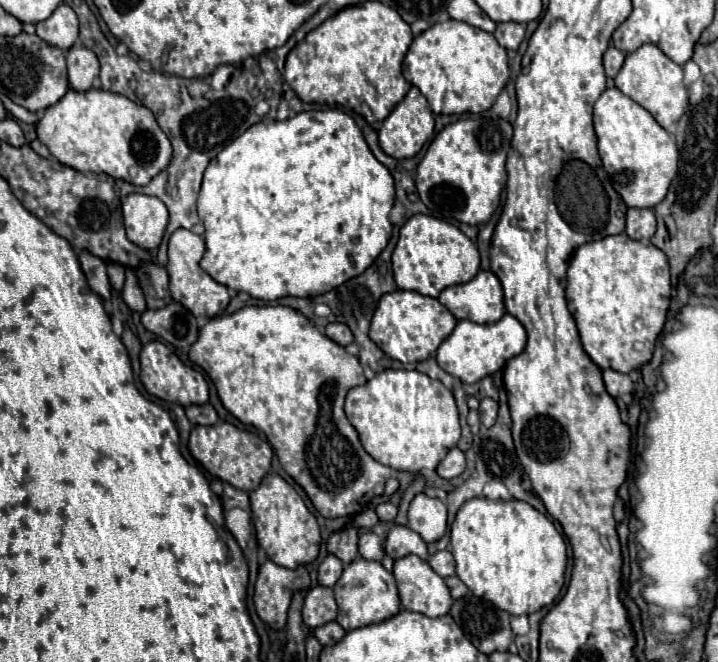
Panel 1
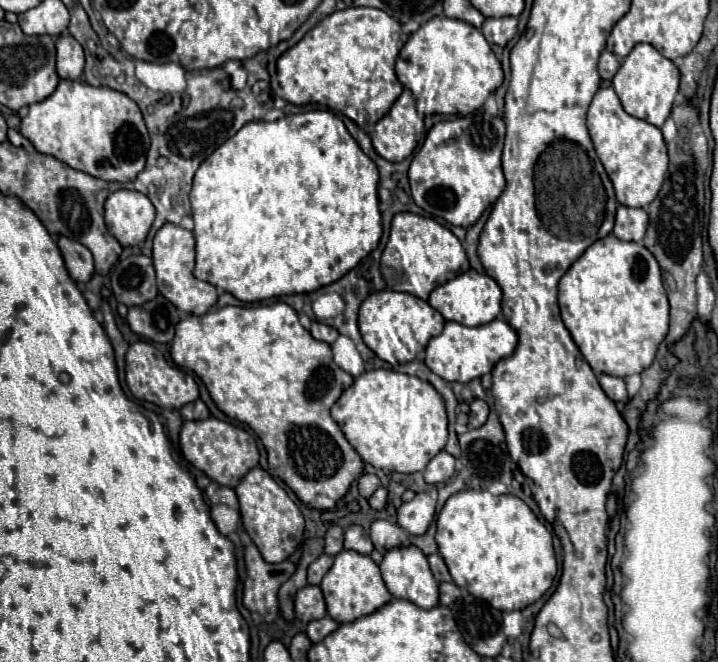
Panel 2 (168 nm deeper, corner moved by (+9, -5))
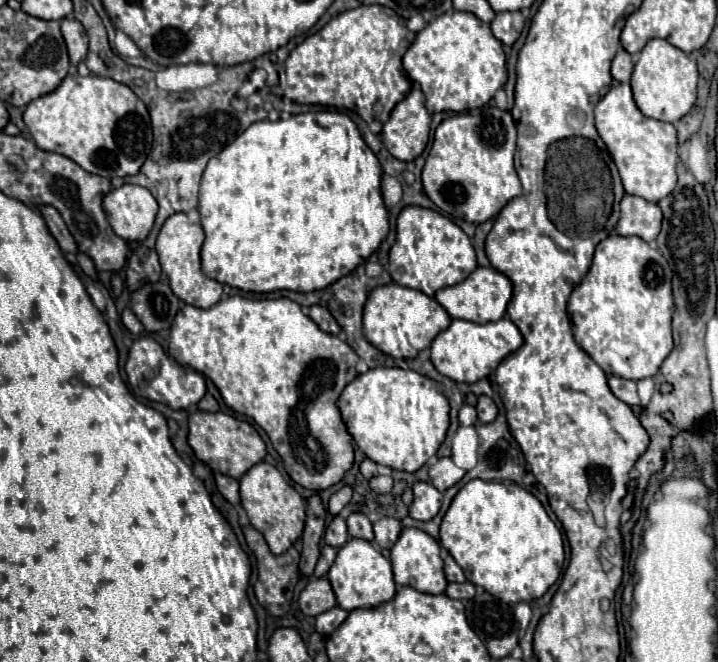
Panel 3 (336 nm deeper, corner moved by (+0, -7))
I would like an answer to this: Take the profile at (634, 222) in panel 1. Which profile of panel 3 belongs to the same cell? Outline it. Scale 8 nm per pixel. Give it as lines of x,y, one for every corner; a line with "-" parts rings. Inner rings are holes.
625,194
615,232
619,236
639,236
645,242
653,242
661,232
661,220
663,212
655,202

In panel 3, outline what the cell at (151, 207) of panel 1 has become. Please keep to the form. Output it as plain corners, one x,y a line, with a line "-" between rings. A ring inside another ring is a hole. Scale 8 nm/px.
123,184
103,196
103,210
117,236
141,242
153,228
157,202
147,188

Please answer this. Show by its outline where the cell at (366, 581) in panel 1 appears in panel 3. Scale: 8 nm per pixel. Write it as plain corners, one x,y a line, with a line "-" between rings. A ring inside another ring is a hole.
349,538
337,552
337,558
327,574
333,592
337,596
337,604
351,612
355,608
369,608
377,606
385,600
391,600
391,594
395,594
395,580
391,562
367,540
361,538

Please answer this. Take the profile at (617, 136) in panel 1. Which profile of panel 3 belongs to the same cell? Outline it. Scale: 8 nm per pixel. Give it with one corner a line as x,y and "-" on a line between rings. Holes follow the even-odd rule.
615,84
595,106
595,126
605,142
627,194
659,202
677,184
677,130
669,122
659,122
641,114
629,84

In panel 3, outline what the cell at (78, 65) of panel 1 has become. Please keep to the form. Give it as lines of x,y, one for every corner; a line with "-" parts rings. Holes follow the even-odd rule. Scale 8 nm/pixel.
63,18
61,20
61,34
67,42
71,64
77,66
87,56
87,44
89,44
81,22
77,22
75,18

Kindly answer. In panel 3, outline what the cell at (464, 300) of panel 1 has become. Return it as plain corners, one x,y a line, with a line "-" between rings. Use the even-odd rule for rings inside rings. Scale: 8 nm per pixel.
477,268
471,276
455,286
447,286
435,294
435,300
447,310
451,318
461,318
477,324
487,324
501,320
505,316
507,304
511,300
511,280
495,268

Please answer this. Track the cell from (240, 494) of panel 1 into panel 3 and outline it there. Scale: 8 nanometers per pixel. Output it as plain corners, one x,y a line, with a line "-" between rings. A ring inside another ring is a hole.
215,474
215,482
217,482
217,490
225,496
225,500
229,504
239,504
239,482
231,476
225,474

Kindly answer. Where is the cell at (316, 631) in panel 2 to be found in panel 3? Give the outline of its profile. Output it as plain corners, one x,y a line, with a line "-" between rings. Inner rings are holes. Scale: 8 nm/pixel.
335,606
335,608
331,608
331,610
323,612
323,614
319,614
317,616
317,624
315,624
317,632
323,634
323,636
329,636
347,618
347,614
349,612
343,610
343,608
339,608
339,606

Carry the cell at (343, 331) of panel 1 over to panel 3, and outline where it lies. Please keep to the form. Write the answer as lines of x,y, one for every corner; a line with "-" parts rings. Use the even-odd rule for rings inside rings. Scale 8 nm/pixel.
315,304
315,306
309,308
309,316
311,316
311,320
313,320
323,332
329,332
329,334
339,334
339,332
341,332
337,320
331,316
331,312
329,312
327,308

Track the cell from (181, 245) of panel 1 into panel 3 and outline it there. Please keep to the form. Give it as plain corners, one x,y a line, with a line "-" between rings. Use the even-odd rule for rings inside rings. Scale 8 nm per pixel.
175,212
171,214
165,224
159,230
157,236
157,254
159,254
159,262
163,268
163,278
167,280
167,284
171,286
173,294
177,298
181,298
183,302
197,306
197,308
211,308
213,304
217,304
221,300
223,294
223,286
211,278
207,278
201,272
201,258
199,258
199,250
203,246
203,228
199,224
191,224
187,220
185,212

